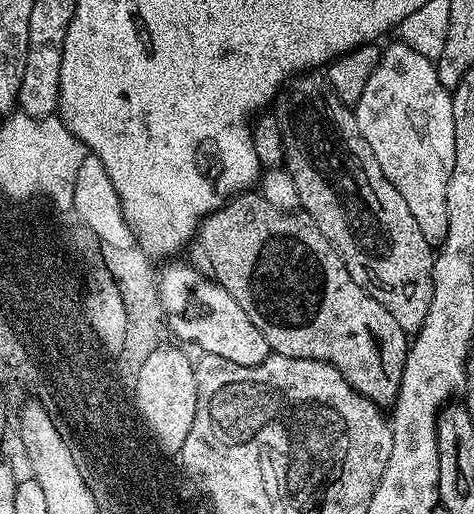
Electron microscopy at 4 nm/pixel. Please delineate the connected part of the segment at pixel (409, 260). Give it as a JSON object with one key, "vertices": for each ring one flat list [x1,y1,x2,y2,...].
{"vertices":[[303,73,278,92,278,98,272,104,272,114,278,119,283,134,284,170,296,185,301,210,312,217,320,233,324,233,327,241,338,250,348,273,352,273,352,281,380,301,380,305,396,317,396,325,400,325,402,331,418,332,432,305,432,269,436,251,424,233,420,233,420,225,416,225,416,217,412,217,396,185,384,177,384,169,380,169,372,145,364,141,364,133,360,133,353,110,336,97,325,74]]}

